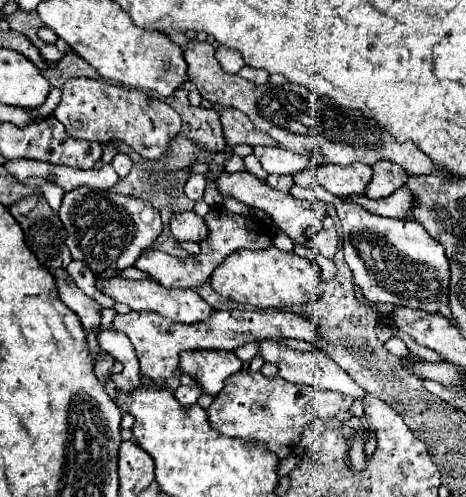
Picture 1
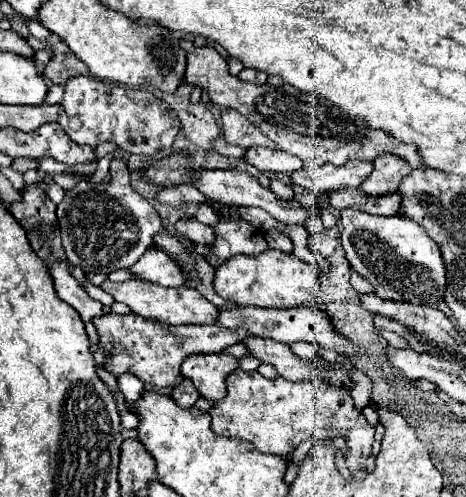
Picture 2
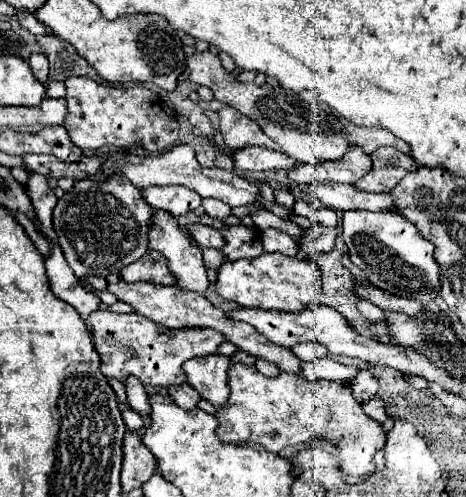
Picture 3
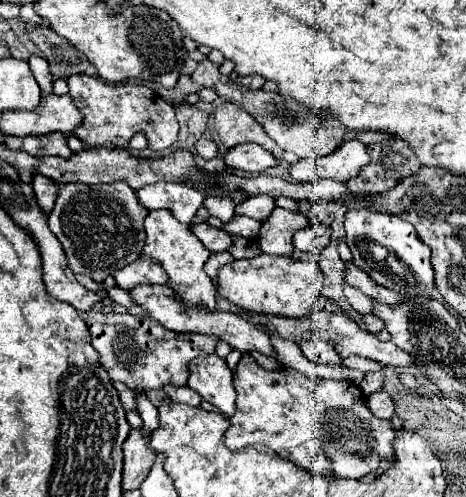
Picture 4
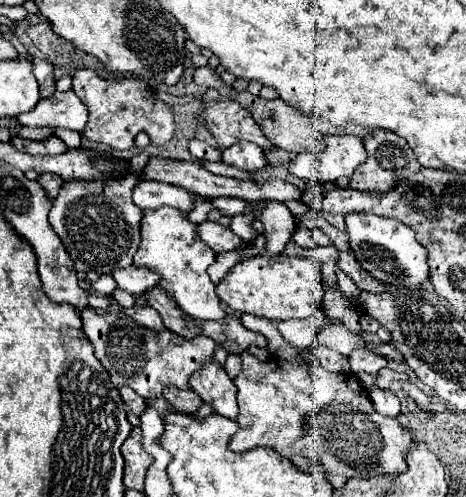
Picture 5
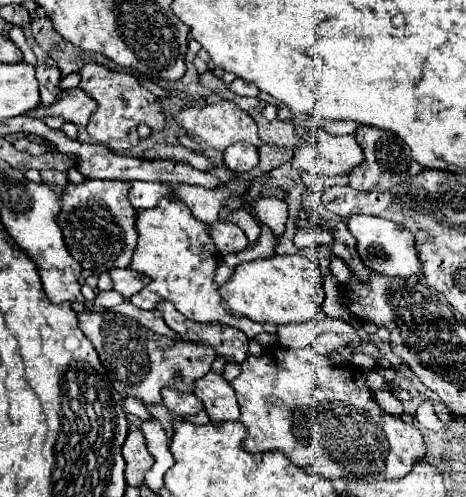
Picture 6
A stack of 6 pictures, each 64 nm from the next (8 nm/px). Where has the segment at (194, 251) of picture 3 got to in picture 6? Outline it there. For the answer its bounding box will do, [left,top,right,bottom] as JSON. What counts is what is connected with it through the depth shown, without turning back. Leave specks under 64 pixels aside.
[130,198,276,336]

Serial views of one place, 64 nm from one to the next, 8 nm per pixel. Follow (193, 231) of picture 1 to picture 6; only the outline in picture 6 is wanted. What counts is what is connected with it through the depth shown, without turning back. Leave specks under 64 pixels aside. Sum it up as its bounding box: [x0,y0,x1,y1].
[210,222,250,254]

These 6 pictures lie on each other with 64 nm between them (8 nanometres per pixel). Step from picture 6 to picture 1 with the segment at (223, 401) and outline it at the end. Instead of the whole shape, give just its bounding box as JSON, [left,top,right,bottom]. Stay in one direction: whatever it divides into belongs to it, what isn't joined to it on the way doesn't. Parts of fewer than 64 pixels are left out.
[180,350,242,396]

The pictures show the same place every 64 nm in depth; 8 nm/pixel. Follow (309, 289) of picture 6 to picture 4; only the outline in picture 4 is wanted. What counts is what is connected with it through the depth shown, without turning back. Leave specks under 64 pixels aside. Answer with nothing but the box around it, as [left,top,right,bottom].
[218,254,322,318]

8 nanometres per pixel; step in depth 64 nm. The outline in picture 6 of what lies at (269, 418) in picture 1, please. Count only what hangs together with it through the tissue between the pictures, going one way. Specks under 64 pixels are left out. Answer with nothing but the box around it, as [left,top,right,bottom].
[232,338,426,480]

